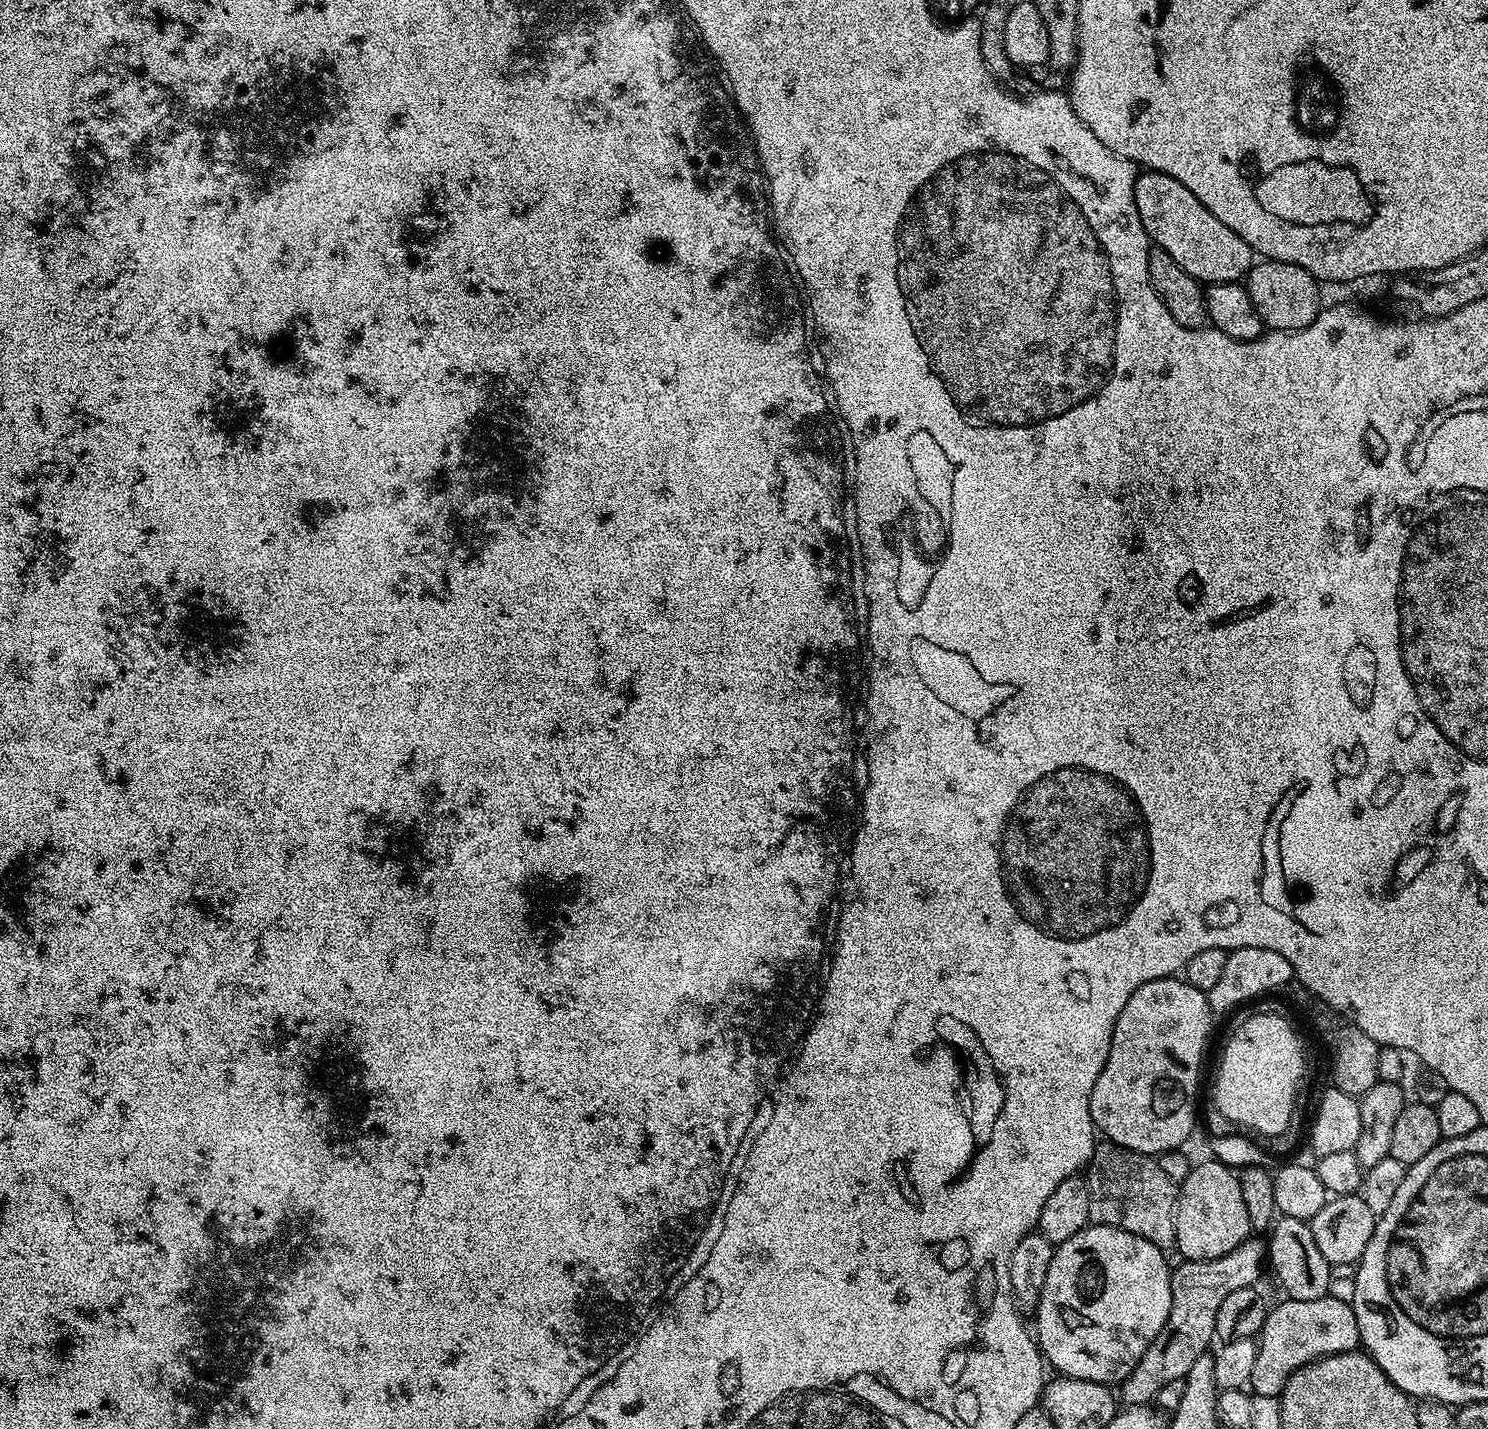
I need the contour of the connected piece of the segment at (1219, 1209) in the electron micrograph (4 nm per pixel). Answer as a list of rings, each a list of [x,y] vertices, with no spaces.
[[[1215,1158],[1193,1163],[1190,1174],[1179,1185],[1176,1198],[1176,1246],[1184,1260],[1213,1260],[1230,1254],[1244,1240],[1249,1239],[1252,1220],[1248,1217],[1248,1204],[1244,1201],[1244,1188],[1231,1167]]]

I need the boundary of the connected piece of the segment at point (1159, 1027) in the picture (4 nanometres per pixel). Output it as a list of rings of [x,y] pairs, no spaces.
[[[1183,978],[1151,980],[1122,1006],[1110,1042],[1110,1054],[1094,1090],[1090,1094],[1090,1114],[1099,1135],[1105,1141],[1141,1152],[1144,1156],[1159,1157],[1162,1152],[1185,1147],[1188,1135],[1196,1124],[1196,1091],[1200,1088],[1200,1063],[1204,1060],[1204,1047],[1212,1032],[1214,1013],[1205,993],[1190,986]]]

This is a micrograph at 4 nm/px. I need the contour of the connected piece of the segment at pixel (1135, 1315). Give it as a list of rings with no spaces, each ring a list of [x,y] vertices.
[[[1092,1224],[1084,1228],[1078,1234],[1074,1234],[1074,1238],[1070,1238],[1066,1242],[1062,1242],[1052,1253],[1052,1261],[1050,1262],[1050,1270],[1046,1270],[1046,1282],[1042,1286],[1042,1294],[1040,1300],[1036,1303],[1034,1315],[1036,1315],[1036,1330],[1034,1328],[1034,1336],[1038,1341],[1038,1347],[1047,1363],[1052,1364],[1055,1370],[1062,1376],[1073,1376],[1074,1378],[1082,1378],[1090,1382],[1098,1382],[1099,1384],[1108,1384],[1111,1376],[1116,1371],[1120,1371],[1121,1377],[1129,1376],[1132,1368],[1142,1358],[1142,1354],[1146,1354],[1146,1350],[1154,1342],[1154,1338],[1164,1329],[1166,1318],[1170,1314],[1170,1306],[1172,1305],[1172,1273],[1170,1271],[1170,1263],[1165,1253],[1150,1242],[1146,1242],[1146,1238],[1138,1238],[1138,1234],[1130,1234],[1121,1228],[1111,1228],[1105,1224]]]

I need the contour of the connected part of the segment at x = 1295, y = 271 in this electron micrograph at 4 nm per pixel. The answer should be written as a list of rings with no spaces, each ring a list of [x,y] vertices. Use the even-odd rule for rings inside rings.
[[[1261,259],[1253,263],[1248,270],[1246,287],[1250,302],[1254,302],[1254,310],[1258,310],[1260,315],[1261,325],[1278,332],[1302,330],[1310,326],[1310,322],[1314,322],[1314,318],[1318,318],[1322,310],[1321,285],[1316,277],[1302,270],[1302,266],[1294,266],[1290,262]]]

